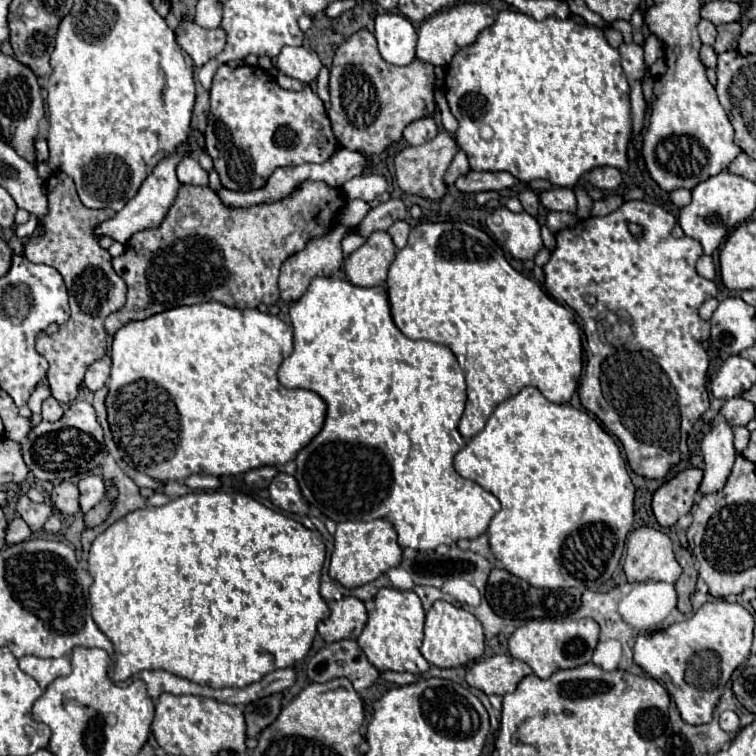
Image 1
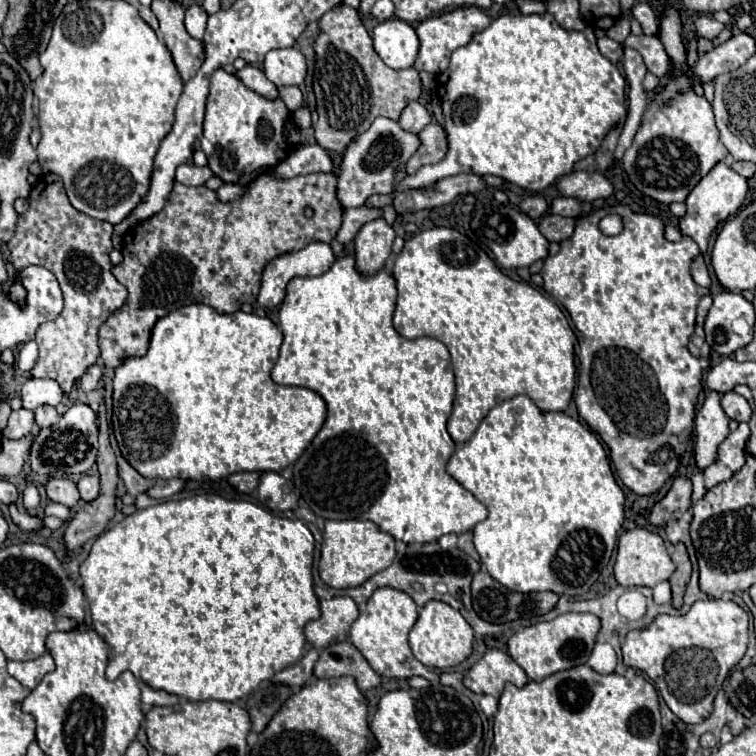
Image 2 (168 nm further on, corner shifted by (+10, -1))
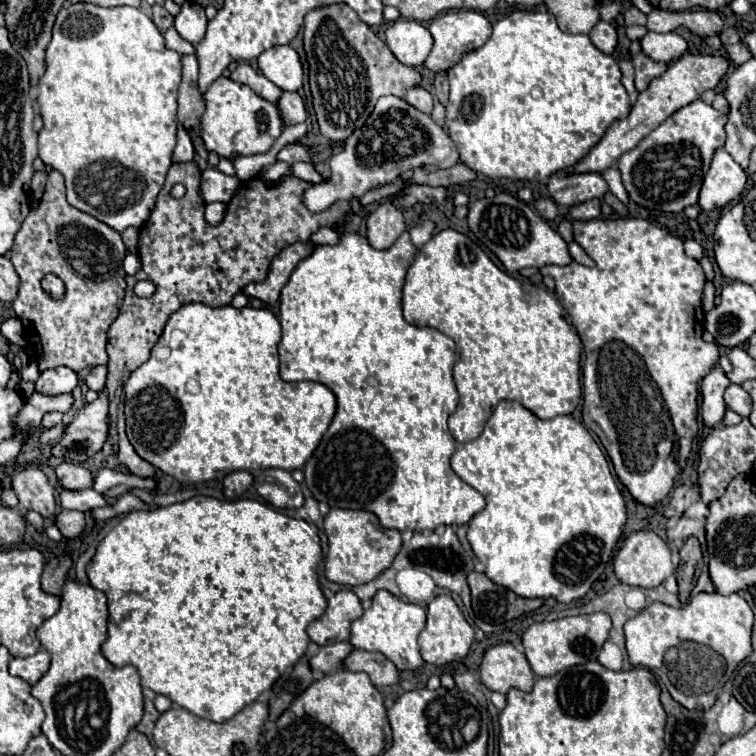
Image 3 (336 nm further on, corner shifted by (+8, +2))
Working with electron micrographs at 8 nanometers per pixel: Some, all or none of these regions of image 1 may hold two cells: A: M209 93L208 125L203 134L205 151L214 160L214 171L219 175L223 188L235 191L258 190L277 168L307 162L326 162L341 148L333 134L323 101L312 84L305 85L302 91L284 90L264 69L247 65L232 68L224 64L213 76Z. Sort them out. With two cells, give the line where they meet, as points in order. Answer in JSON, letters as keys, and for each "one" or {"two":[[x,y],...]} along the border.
{"A":"one"}

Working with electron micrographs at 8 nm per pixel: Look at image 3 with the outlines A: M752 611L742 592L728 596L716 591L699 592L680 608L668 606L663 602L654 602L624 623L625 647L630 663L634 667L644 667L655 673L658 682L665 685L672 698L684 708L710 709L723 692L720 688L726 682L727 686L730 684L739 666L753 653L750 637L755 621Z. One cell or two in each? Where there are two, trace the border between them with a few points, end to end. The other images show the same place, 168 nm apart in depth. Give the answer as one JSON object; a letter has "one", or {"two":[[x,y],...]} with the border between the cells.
{"A":"one"}

